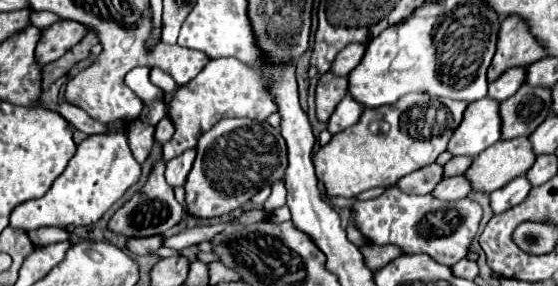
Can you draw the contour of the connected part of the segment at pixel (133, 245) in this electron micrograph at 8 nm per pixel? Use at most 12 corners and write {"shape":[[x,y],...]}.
{"shape":[[163,236],[127,238],[133,254],[153,254],[163,246]]}

